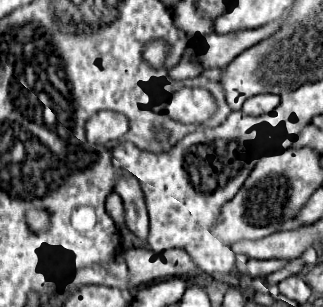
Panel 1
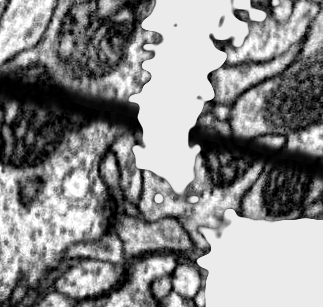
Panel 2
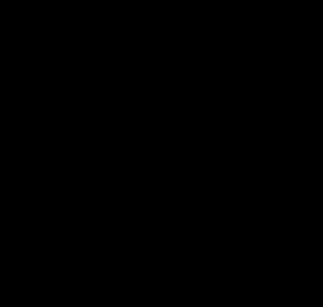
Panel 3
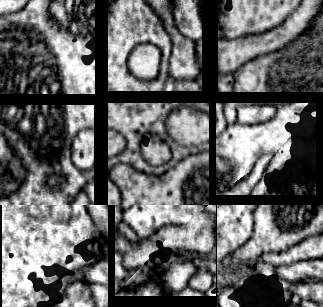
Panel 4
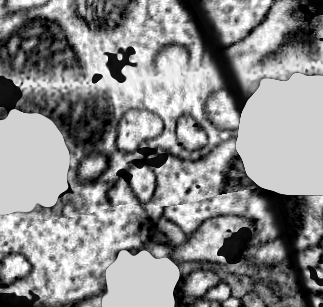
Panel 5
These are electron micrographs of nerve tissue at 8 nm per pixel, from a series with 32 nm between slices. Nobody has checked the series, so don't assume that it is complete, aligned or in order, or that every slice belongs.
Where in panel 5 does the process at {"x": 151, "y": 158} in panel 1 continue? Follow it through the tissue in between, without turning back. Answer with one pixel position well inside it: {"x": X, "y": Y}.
{"x": 188, "y": 190}

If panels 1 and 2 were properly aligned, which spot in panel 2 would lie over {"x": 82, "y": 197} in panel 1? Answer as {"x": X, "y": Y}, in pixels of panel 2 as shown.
{"x": 76, "y": 159}

